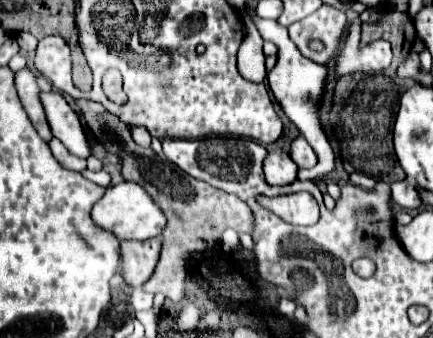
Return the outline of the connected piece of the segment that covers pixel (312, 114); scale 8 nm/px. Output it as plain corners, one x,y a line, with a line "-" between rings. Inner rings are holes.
254,16
256,28
262,34
264,40
270,40
278,46
278,60
276,66
268,72
268,82
270,82
270,90
274,94
274,98
278,100
278,104
282,106
282,110
286,112
286,116
298,126
298,130
302,132
302,136
312,142
312,148
318,156
318,164
314,168
299,169
299,180
320,180
324,174
328,174
330,170
334,170
334,154
330,148
330,142
326,138
326,134
322,132
322,125
319,119
319,107
321,98
324,94
324,81
326,78
326,68
304,58
296,44
290,40
288,30
284,26
280,26
274,20
260,20

